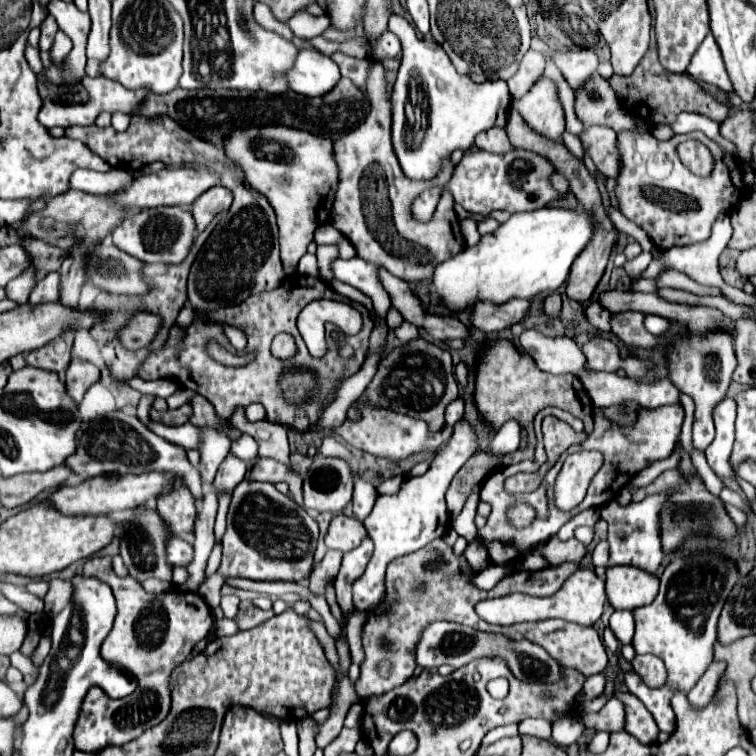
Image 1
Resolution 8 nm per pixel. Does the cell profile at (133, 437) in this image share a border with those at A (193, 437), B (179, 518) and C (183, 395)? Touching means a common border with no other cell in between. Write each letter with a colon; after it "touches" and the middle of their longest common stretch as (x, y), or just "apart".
A: touches (165, 438)
B: touches (191, 494)
C: apart

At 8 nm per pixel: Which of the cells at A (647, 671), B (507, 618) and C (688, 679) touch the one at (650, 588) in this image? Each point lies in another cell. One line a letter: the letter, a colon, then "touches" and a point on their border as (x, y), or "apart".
A: apart
B: touches (605, 590)
C: touches (653, 598)

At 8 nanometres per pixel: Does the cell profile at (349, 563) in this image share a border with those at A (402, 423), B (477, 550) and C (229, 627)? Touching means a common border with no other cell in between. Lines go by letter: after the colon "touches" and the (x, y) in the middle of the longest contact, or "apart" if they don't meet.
A: apart
B: apart
C: apart

